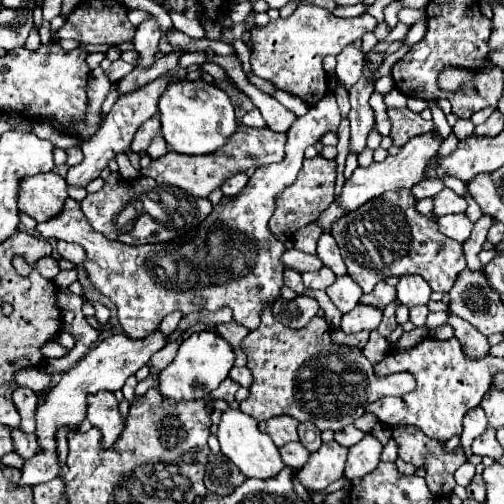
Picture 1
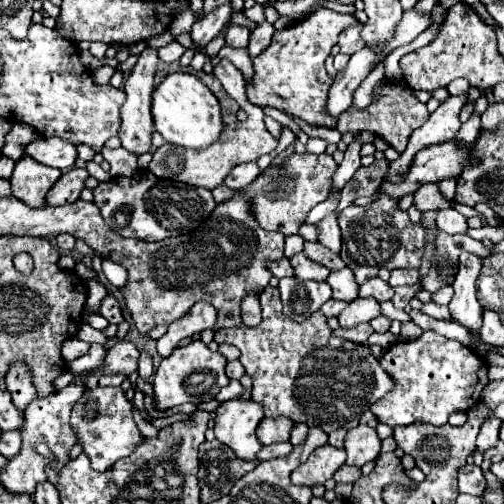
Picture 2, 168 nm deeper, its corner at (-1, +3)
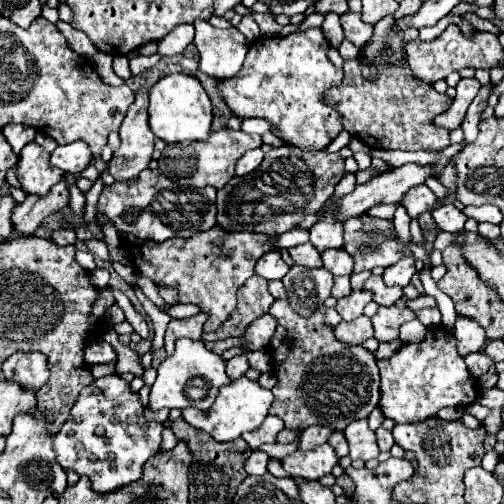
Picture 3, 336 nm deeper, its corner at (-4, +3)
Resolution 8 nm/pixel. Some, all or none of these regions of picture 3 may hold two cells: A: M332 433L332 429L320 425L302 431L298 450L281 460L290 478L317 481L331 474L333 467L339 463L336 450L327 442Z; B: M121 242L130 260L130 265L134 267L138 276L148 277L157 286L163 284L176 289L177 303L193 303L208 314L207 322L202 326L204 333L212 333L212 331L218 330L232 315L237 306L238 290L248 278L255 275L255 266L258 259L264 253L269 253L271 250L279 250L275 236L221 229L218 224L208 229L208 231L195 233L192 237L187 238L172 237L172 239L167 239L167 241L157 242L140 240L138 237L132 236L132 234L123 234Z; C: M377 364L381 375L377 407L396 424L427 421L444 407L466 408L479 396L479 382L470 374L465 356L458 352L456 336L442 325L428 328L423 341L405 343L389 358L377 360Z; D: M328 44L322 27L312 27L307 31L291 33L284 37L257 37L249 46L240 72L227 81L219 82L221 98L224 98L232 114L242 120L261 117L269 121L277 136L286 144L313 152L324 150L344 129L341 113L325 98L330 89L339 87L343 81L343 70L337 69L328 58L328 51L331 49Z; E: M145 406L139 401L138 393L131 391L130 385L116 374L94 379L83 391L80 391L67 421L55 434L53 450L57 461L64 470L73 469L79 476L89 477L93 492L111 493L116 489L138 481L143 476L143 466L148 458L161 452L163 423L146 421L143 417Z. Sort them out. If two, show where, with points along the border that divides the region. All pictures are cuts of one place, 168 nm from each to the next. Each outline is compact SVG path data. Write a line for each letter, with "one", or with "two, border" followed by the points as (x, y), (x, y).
A: two, border (326, 442), (309, 450), (298, 450)
B: one
C: one
D: one
E: one

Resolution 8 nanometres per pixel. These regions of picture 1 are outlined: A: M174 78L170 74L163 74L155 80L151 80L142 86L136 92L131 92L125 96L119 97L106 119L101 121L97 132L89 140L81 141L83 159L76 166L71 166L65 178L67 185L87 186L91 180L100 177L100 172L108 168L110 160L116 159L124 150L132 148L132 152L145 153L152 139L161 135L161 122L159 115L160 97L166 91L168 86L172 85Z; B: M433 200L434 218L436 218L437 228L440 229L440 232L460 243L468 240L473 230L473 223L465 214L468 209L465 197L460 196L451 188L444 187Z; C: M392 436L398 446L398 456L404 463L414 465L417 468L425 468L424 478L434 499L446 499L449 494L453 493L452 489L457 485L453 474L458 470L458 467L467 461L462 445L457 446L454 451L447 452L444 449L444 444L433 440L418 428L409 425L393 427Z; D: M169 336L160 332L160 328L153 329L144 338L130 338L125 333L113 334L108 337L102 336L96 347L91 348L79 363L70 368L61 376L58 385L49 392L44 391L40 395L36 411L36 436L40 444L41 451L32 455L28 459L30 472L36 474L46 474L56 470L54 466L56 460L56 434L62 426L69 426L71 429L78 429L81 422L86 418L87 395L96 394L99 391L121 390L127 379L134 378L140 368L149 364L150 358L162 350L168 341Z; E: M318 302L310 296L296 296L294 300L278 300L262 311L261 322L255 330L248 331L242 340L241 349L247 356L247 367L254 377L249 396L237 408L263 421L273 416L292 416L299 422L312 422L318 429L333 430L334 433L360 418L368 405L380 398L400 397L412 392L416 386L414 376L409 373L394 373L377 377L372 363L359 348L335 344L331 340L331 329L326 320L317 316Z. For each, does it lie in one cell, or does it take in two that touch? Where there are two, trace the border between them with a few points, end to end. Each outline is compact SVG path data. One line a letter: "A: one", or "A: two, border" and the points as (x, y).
A: two, border (158, 113), (154, 113), (137, 128), (131, 139), (131, 147)
B: two, border (464, 213), (448, 213), (446, 215), (439, 215), (436, 218)
C: one
D: one
E: two, border (271, 307), (272, 315), (288, 327), (301, 327), (316, 316)

